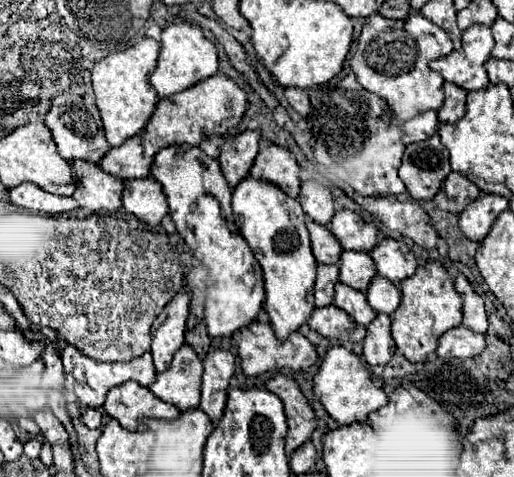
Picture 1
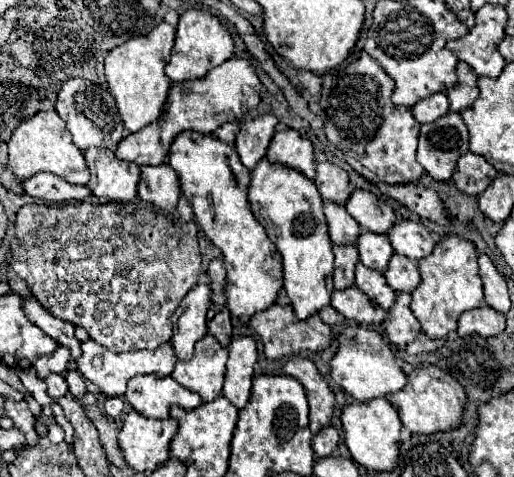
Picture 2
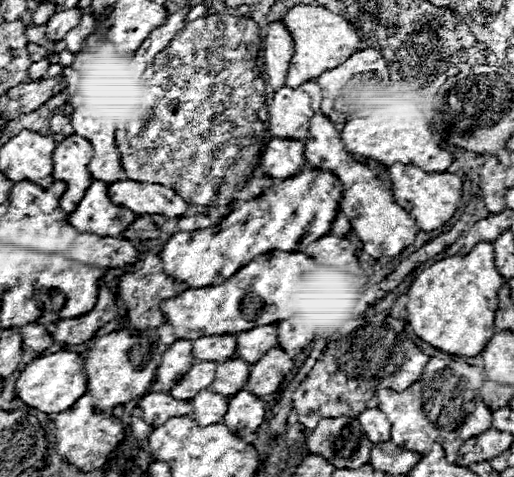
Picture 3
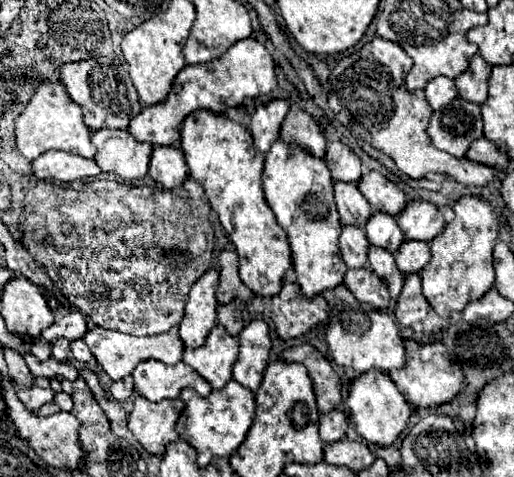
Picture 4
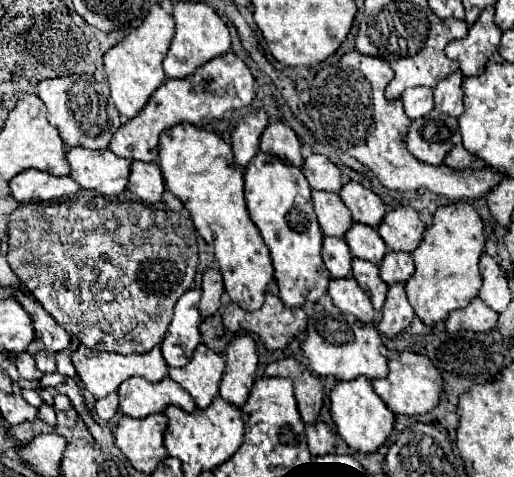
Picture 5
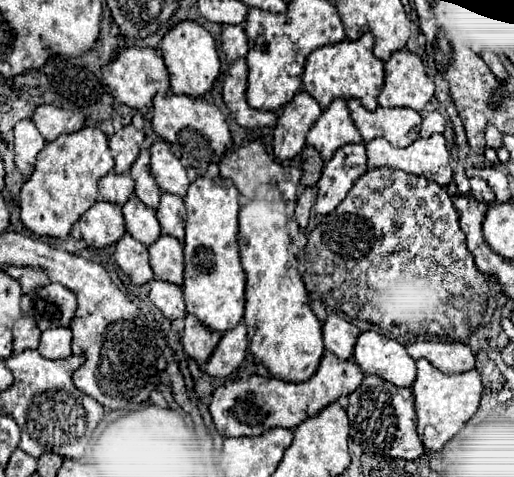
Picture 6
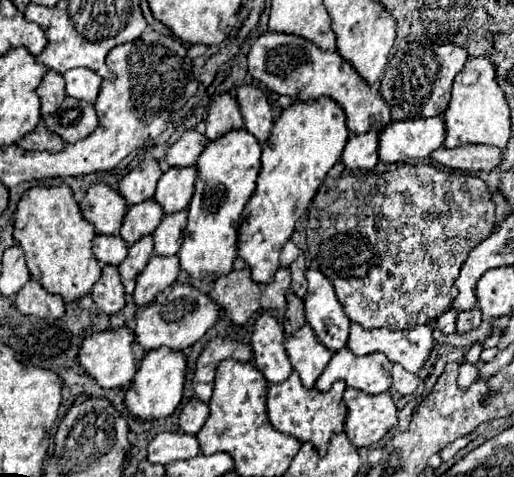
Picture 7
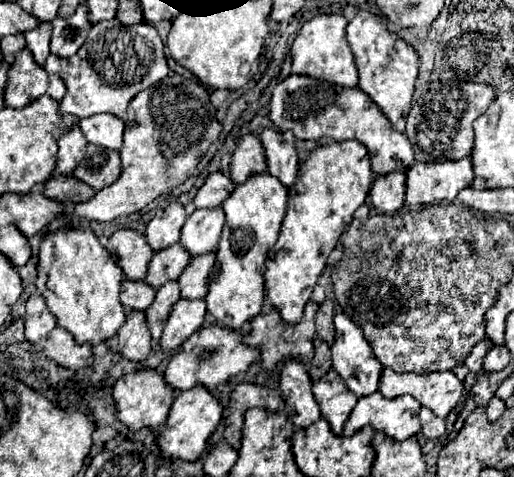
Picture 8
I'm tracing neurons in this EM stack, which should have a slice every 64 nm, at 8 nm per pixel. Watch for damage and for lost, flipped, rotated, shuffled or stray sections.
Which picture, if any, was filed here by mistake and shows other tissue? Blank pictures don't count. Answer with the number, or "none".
none

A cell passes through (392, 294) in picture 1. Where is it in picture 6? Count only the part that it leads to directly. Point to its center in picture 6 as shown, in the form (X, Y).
(117, 187)

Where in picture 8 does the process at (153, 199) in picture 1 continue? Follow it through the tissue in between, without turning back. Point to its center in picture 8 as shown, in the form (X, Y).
(387, 194)

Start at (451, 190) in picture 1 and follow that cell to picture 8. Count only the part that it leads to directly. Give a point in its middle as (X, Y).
(66, 189)

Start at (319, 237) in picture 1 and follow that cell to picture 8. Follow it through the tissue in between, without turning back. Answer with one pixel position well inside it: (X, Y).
(199, 235)

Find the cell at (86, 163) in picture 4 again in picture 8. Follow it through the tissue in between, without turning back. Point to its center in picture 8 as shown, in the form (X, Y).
(512, 200)

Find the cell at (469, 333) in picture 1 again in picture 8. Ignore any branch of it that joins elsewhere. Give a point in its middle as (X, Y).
(60, 348)

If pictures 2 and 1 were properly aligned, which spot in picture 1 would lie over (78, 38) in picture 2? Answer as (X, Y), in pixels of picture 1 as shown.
(63, 48)

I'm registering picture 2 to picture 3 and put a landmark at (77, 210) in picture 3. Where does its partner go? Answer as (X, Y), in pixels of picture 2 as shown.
(198, 394)

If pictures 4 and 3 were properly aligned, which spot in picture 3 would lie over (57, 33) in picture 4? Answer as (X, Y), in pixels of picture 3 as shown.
(411, 34)

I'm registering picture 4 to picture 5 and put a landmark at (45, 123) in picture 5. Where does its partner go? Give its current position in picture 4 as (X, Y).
(63, 104)

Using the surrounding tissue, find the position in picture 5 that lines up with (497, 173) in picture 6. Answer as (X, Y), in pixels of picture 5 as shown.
(30, 375)

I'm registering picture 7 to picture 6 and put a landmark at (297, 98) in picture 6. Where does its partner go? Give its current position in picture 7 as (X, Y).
(265, 377)

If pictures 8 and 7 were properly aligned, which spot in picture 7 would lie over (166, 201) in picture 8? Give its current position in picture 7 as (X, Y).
(143, 154)

